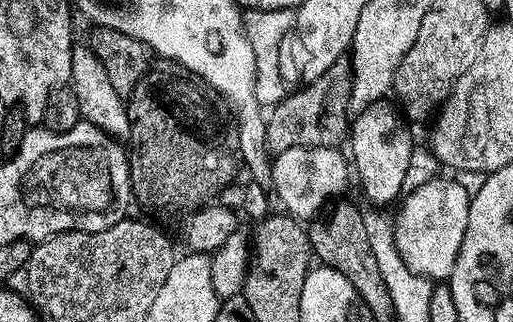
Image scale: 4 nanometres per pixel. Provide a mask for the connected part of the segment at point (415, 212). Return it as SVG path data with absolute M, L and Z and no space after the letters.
M435 177L420 188L407 192L399 204L400 216L394 227L398 253L415 275L424 275L433 281L448 281L458 261L468 224L470 198L466 189L455 178Z

